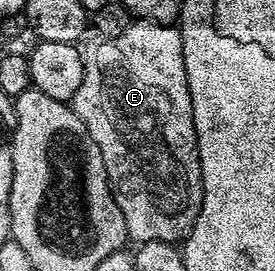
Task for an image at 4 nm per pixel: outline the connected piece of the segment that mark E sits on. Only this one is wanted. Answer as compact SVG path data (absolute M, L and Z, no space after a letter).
M133 22L118 38L96 43L100 44L83 53L82 86L72 95L70 107L82 118L82 126L90 130L98 150L102 150L112 193L126 218L129 241L137 245L183 241L202 210L204 187L180 29L172 24Z

